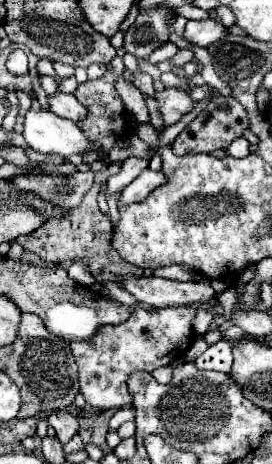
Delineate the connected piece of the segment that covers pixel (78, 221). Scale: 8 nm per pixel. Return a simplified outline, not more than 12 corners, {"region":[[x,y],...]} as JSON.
{"region":[[122,162],[94,174],[76,210],[20,236],[48,264],[84,258],[98,280],[144,274],[112,250],[100,186]]}

